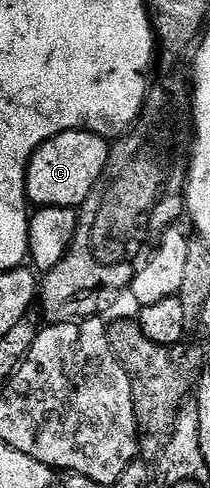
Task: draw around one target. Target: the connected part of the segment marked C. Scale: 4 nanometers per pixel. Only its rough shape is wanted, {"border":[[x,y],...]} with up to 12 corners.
{"border":[[73,129],[26,168],[27,202],[80,207],[110,161],[107,138]]}

